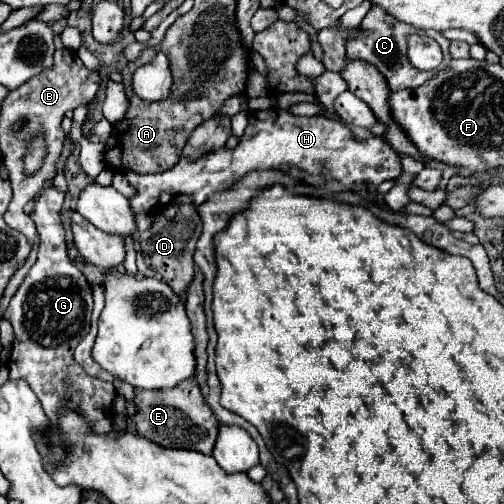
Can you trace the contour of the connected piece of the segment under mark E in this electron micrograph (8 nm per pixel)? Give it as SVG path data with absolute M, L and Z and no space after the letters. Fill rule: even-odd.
M194 378L186 380L184 384L178 384L176 388L166 390L134 390L134 402L136 402L136 432L142 438L152 440L158 446L164 448L178 448L178 450L196 450L202 454L212 454L212 448L216 444L216 432L218 432L218 420L212 412L212 408L206 404L200 386Z

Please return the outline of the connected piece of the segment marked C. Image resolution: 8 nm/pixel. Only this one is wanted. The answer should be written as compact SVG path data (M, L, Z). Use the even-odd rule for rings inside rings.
M372 6L372 8L370 8L370 12L364 16L364 20L362 20L362 24L360 24L360 30L362 30L364 34L348 42L346 58L348 58L348 60L362 60L362 62L368 62L368 64L376 66L376 68L382 72L382 76L386 78L388 88L390 88L392 92L404 90L404 88L418 88L418 86L424 84L428 78L432 78L434 74L438 74L440 70L444 70L444 68L450 64L450 60L452 60L452 56L450 56L450 52L448 52L448 40L446 40L442 34L438 34L438 32L422 32L422 34L428 34L430 38L434 38L434 40L440 44L444 58L442 58L442 62L440 62L440 66L438 66L436 70L432 70L432 72L416 72L416 68L412 68L412 66L408 64L408 58L406 58L406 38L408 38L408 34L412 34L412 32L418 34L418 30L412 28L410 24L404 24L404 22L396 20L394 16L390 16L388 12L384 12L380 6Z

